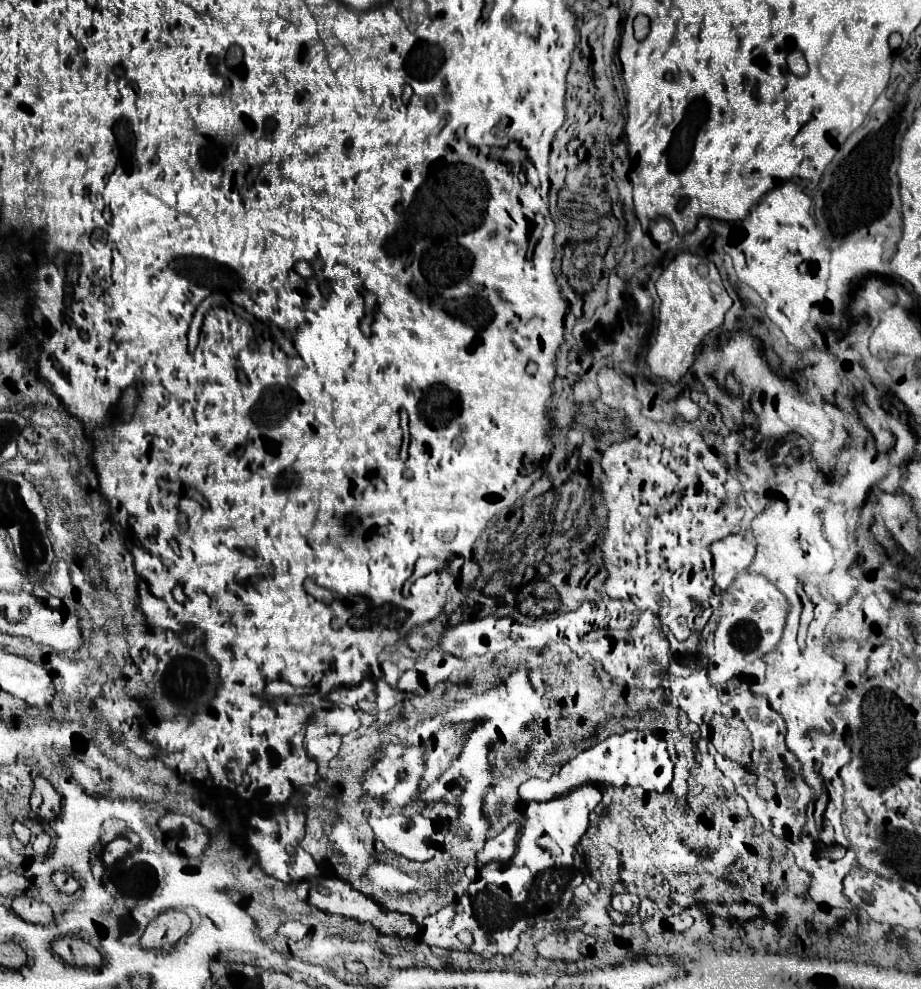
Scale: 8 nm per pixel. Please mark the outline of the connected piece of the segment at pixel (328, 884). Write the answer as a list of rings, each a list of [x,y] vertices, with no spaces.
[[[322,876],[318,880],[312,880],[308,902],[332,914],[342,914],[360,922],[372,922],[374,928],[382,932],[382,906],[376,900],[354,890],[352,884],[342,878]]]

